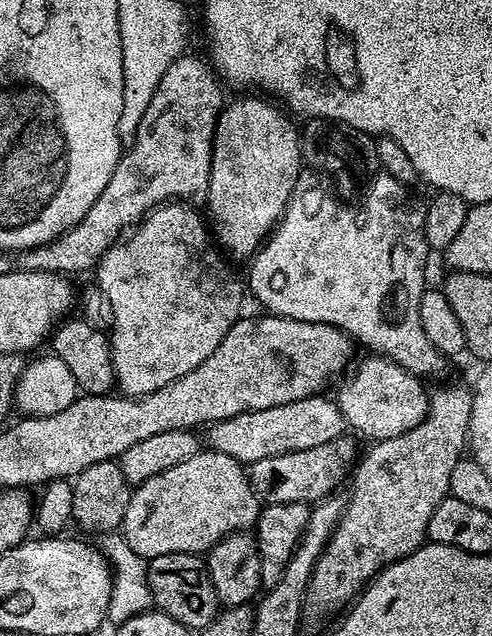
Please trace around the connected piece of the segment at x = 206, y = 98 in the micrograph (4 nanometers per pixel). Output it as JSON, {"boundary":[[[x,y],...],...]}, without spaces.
{"boundary":[[[190,55],[179,56],[165,70],[140,120],[135,141],[118,159],[108,186],[104,186],[100,198],[92,202],[92,210],[64,235],[21,253],[21,271],[71,274],[97,269],[102,255],[153,208],[171,202],[198,202],[205,197],[210,181],[214,127],[224,107],[223,85],[203,57]]]}

